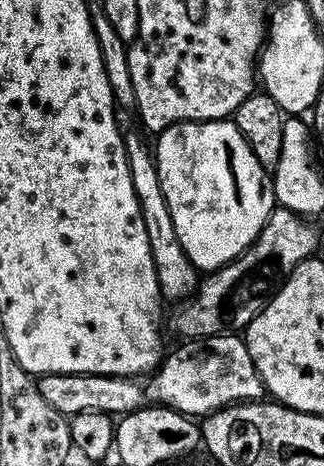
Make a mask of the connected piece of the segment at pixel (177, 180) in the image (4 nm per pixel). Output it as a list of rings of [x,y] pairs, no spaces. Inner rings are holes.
[[[208,119],[192,123],[177,123],[160,132],[157,139],[158,151],[156,147],[156,162],[159,185],[162,187],[164,197],[168,201],[168,213],[172,213],[172,225],[176,225],[176,237],[180,237],[180,245],[184,249],[188,261],[192,261],[192,265],[199,273],[219,271],[221,267],[231,263],[238,255],[243,255],[254,244],[260,229],[264,229],[268,217],[274,212],[276,200],[271,176],[260,165],[260,161],[256,161],[256,153],[252,153],[252,149],[248,149],[248,141],[244,141],[240,129],[230,119]]]

